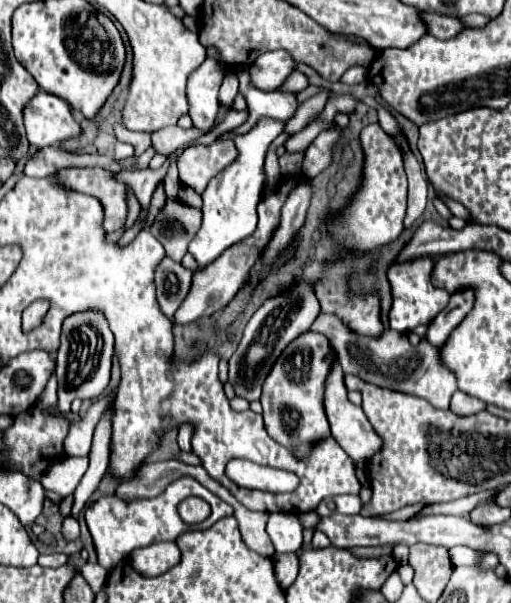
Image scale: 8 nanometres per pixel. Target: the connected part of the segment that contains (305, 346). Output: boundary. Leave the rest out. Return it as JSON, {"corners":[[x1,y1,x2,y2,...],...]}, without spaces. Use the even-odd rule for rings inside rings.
{"corners":[[308,331,292,341,274,363,262,389,264,425,268,435,290,449,298,459,306,459,314,445,330,437,330,425,324,411,324,385,330,365,336,361,336,351,328,337]]}

